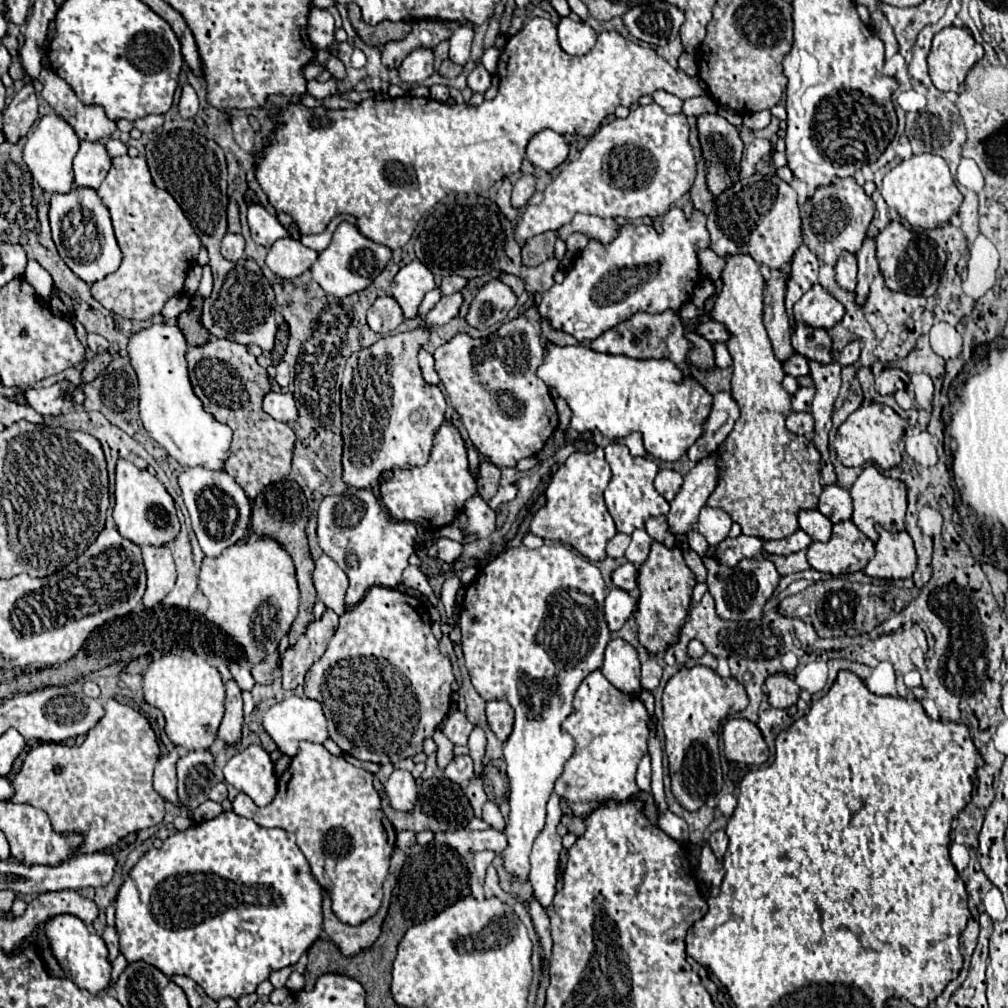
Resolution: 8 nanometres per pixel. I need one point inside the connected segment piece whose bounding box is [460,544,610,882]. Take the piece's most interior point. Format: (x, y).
(533, 627)

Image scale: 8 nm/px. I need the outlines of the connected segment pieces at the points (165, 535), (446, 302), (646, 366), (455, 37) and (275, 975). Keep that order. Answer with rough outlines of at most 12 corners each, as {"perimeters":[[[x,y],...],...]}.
{"perimeters":[[[128,460],[116,466],[118,532],[168,546],[180,532],[164,484]],[[462,292],[442,296],[424,318],[426,324],[446,324],[458,314]],[[546,342],[536,374],[572,430],[640,430],[678,460],[712,396],[670,360]],[[442,22],[452,30],[449,58],[464,66],[470,60],[474,30],[462,22]],[[286,966],[270,974],[270,982],[276,988],[284,988],[288,976],[296,966]]]}

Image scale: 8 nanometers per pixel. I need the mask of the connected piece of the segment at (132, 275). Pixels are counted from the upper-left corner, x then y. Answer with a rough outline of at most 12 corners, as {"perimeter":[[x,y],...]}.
{"perimeter":[[144,156],[98,188],[124,254],[92,296],[130,320],[184,292],[202,248]]}

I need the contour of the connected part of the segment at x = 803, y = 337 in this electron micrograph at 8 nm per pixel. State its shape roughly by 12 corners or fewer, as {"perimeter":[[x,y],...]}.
{"perimeter":[[798,324],[792,346],[808,360],[830,362],[830,336]]}

